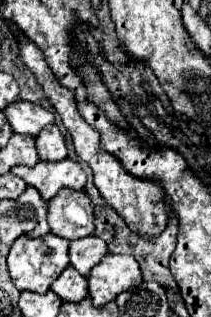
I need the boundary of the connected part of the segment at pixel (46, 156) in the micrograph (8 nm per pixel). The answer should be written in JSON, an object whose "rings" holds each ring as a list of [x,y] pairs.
{"rings":[[[55,124],[47,126],[45,130],[39,132],[39,136],[37,136],[37,154],[39,154],[41,160],[51,160],[51,162],[67,158],[65,138]]]}

